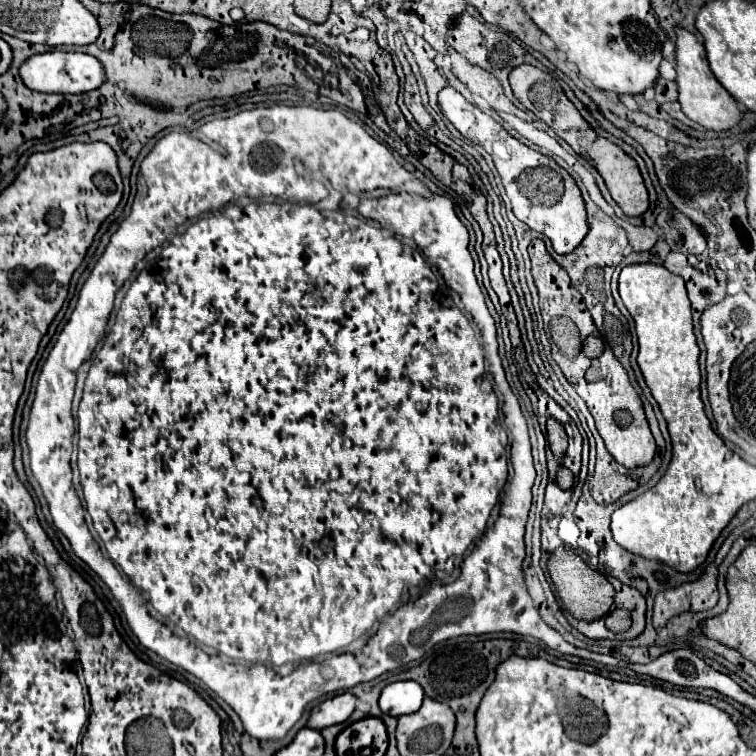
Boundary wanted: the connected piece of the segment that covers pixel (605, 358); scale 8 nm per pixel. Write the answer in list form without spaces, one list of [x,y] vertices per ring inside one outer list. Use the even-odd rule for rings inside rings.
[[[604,351],[598,359],[600,371],[602,371],[602,379],[596,383],[588,383],[584,379],[586,369],[590,367],[590,359],[586,359],[584,355],[580,355],[572,365],[570,361],[562,363],[562,371],[564,375],[570,375],[570,383],[574,385],[576,393],[586,401],[594,421],[596,421],[596,429],[600,433],[600,437],[606,443],[606,449],[610,451],[610,455],[624,467],[634,469],[634,467],[642,467],[648,465],[654,457],[656,451],[656,443],[654,437],[648,429],[648,421],[642,409],[642,401],[638,397],[638,393],[634,391],[634,387],[630,385],[628,373],[626,369],[618,363],[618,359],[614,357],[612,351]]]

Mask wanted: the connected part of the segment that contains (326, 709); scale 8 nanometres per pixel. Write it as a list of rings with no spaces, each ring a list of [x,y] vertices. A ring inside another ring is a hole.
[[[342,693],[342,695],[336,695],[332,699],[326,699],[318,707],[314,707],[310,721],[308,721],[308,727],[320,731],[320,729],[326,729],[330,725],[348,721],[356,709],[356,701],[358,699],[352,693]]]

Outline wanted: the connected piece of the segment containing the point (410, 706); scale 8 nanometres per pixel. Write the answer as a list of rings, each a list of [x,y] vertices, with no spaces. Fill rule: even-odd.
[[[398,681],[384,687],[380,695],[380,709],[386,715],[400,717],[420,709],[424,701],[424,689],[416,681]]]

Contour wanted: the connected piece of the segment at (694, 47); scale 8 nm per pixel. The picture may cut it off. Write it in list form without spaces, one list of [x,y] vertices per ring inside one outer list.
[[[676,27],[676,83],[680,93],[680,105],[686,117],[700,123],[712,131],[724,131],[734,127],[740,121],[740,109],[734,97],[716,81],[714,73],[710,71],[706,51],[698,37],[682,27]]]

